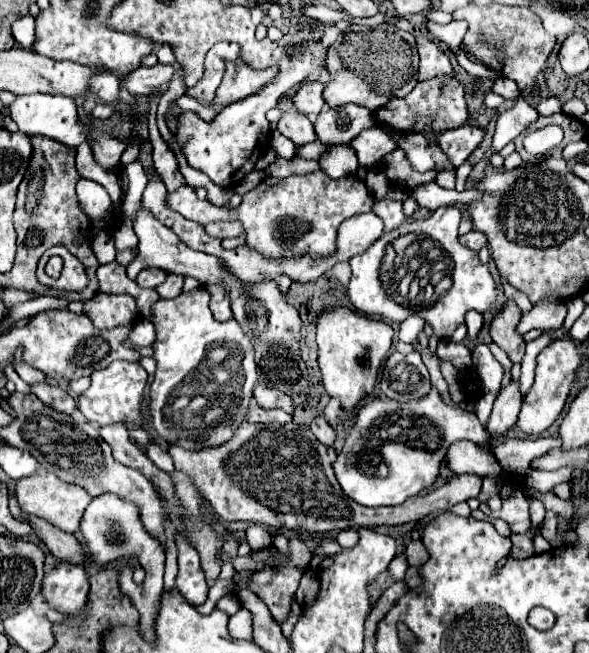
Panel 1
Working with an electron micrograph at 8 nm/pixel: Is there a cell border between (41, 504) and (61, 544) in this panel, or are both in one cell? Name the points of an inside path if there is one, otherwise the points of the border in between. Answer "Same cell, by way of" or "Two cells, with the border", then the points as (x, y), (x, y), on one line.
Two cells, with the border (15, 495), (20, 508), (24, 512), (38, 516), (38, 518), (43, 518), (46, 522), (62, 530), (62, 532), (74, 535)

